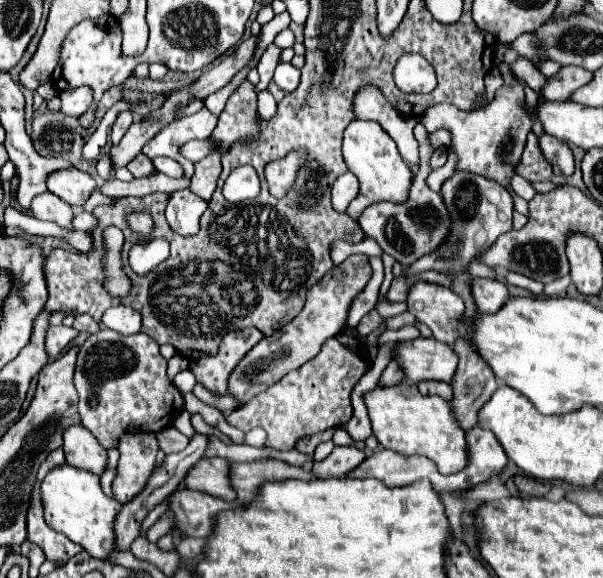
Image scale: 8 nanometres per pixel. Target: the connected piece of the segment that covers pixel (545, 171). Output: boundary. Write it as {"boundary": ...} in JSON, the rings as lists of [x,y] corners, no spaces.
{"boundary":[[[534,133],[528,135],[528,143],[524,147],[522,159],[516,165],[516,173],[528,181],[546,181],[552,177],[552,167],[542,155],[538,147],[538,137]]]}

